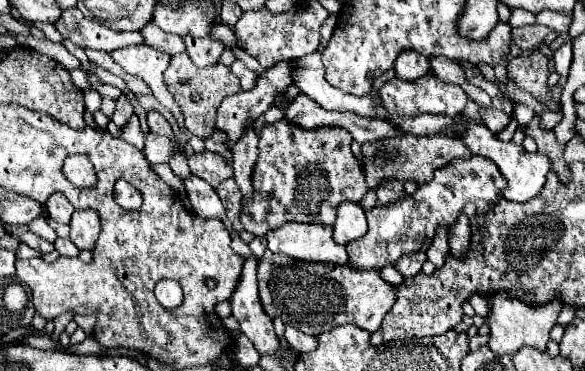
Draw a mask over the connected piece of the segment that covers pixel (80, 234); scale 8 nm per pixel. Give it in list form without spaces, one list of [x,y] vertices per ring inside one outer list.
[[[78,210],[70,220],[70,240],[80,250],[92,250],[100,234],[100,216],[96,210]]]

